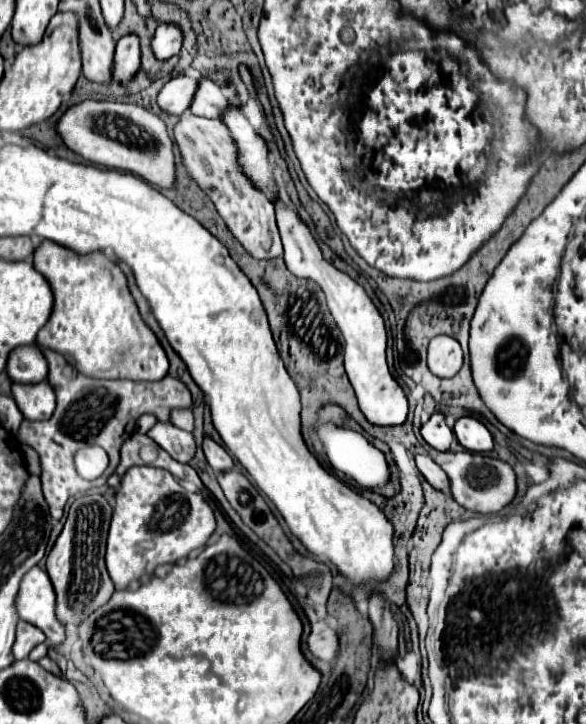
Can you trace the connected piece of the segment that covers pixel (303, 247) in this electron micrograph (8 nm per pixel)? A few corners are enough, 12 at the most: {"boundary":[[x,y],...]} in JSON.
{"boundary":[[277,209],[285,265],[315,281],[345,339],[369,423],[401,425],[407,397],[365,289],[323,259],[309,227]]}

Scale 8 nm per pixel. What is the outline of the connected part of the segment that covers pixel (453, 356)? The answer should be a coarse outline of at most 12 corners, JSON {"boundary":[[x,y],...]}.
{"boundary":[[449,335],[431,339],[427,365],[445,379],[463,367],[461,345]]}

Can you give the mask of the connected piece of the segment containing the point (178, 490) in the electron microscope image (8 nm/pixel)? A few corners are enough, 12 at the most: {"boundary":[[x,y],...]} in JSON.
{"boundary":[[171,473],[121,477],[106,544],[115,589],[215,531]]}

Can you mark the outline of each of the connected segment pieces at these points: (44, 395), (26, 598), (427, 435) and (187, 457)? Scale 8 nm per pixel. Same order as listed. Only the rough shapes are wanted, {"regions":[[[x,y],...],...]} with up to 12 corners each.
{"regions":[[[47,381],[13,383],[13,399],[29,421],[49,419],[57,405]],[[33,567],[17,593],[19,617],[49,647],[65,641],[49,575]],[[433,413],[421,435],[437,451],[447,451],[453,429],[445,415]],[[171,423],[147,435],[179,463],[195,455],[193,435]]]}

